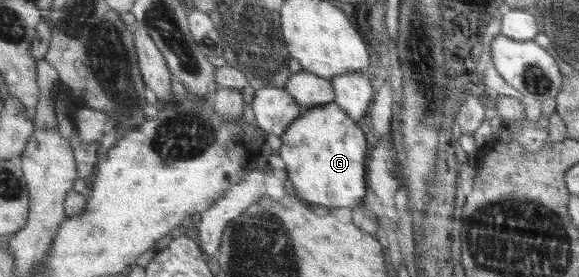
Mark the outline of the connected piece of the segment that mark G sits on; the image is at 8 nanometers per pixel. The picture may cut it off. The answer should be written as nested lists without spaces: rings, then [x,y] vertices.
[[[333,101],[301,114],[289,125],[280,139],[282,144],[277,153],[287,166],[288,179],[293,183],[297,197],[311,201],[311,205],[317,203],[317,205],[323,205],[323,208],[328,209],[361,206],[365,193],[367,193],[366,165],[371,149],[367,145],[363,130],[337,103]]]

